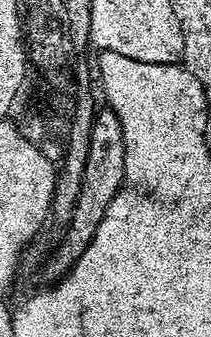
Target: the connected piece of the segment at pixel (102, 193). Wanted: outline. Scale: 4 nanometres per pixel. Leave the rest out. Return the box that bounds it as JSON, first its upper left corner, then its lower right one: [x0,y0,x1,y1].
[43,107,125,283]

